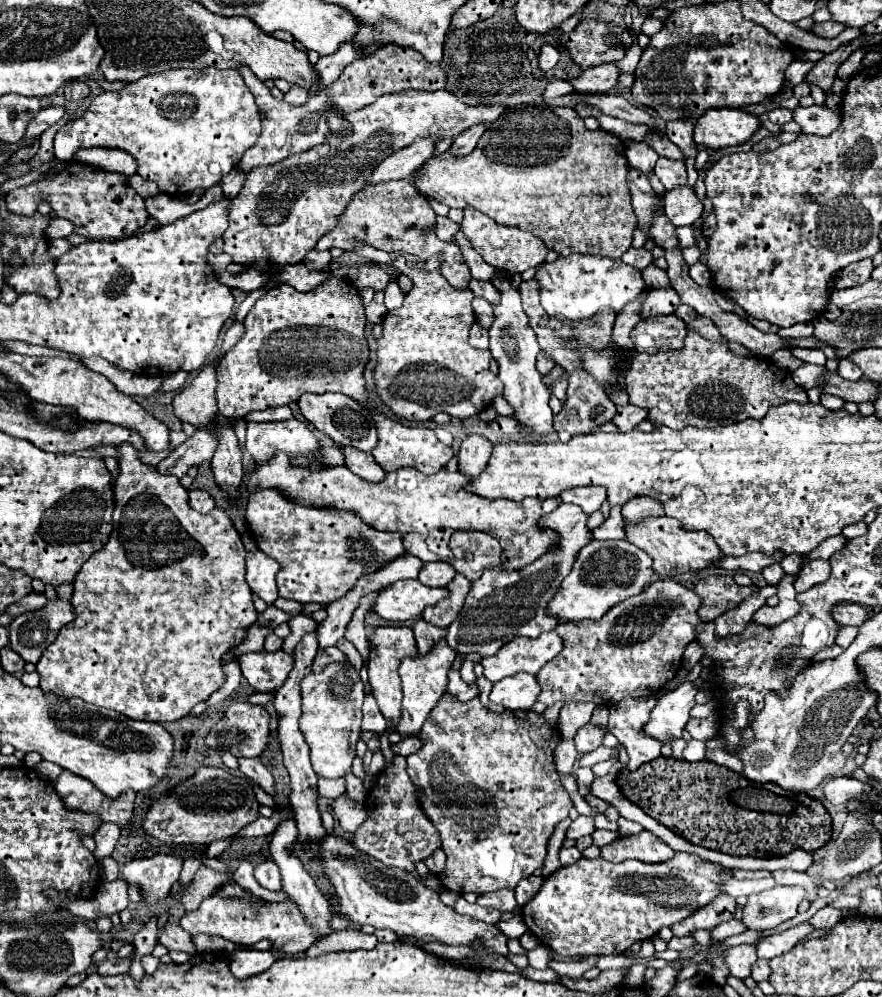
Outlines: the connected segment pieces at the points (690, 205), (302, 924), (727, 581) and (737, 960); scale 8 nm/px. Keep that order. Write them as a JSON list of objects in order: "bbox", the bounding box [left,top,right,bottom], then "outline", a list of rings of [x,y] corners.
[{"bbox":[665,185,703,227],"outline":[[[687,185],[673,191],[665,191],[665,215],[675,227],[693,225],[703,213],[703,203],[697,199],[695,191]]]},{"bbox":[179,891,315,957],"outline":[[[249,891],[241,899],[225,899],[219,895],[211,895],[197,909],[187,911],[179,924],[191,935],[197,933],[219,935],[237,945],[253,945],[261,939],[269,939],[273,941],[273,949],[281,957],[305,955],[305,951],[315,943],[315,933],[311,925],[305,921],[305,917],[301,917],[297,905],[293,905],[291,901],[267,903],[257,895],[251,895]]]},{"bbox":[695,575,757,621],"outline":[[[711,575],[695,585],[697,595],[703,599],[699,609],[699,617],[705,621],[713,621],[729,609],[735,609],[745,597],[757,591],[755,585],[741,587],[733,581],[731,575]]]},{"bbox":[725,945,757,981],"outline":[[[755,945],[731,947],[725,957],[725,963],[731,969],[731,975],[741,981],[751,977],[751,967],[755,961],[757,961],[757,947]]]}]

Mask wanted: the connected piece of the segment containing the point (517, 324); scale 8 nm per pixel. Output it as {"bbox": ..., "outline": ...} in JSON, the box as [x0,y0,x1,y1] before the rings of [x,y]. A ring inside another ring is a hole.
{"bbox":[489,269,553,437],"outline":[[[497,269],[495,275],[491,277],[491,283],[501,293],[501,299],[497,305],[493,305],[495,319],[489,329],[489,335],[491,335],[489,351],[495,357],[495,361],[499,363],[499,379],[505,385],[503,397],[515,407],[515,419],[521,421],[523,433],[545,437],[545,435],[553,433],[553,411],[547,405],[551,393],[543,385],[541,375],[535,369],[535,359],[537,359],[537,353],[541,351],[541,347],[537,343],[537,335],[529,327],[527,315],[521,307],[519,291],[517,291],[517,287],[511,285],[511,275],[505,273],[505,269]]]}

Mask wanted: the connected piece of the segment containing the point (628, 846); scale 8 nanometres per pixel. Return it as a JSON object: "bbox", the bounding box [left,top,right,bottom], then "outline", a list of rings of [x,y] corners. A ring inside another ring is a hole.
{"bbox":[601,831,675,863],"outline":[[[641,831],[639,835],[619,837],[611,845],[601,847],[601,857],[611,863],[623,863],[625,859],[637,859],[643,863],[665,863],[673,855],[675,851],[649,831]]]}

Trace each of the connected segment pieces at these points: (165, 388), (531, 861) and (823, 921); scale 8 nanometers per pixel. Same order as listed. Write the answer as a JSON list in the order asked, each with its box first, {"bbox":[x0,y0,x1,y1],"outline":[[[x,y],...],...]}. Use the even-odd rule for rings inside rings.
[{"bbox":[161,373,187,393],"outline":[[[171,373],[171,375],[165,375],[163,377],[163,385],[161,385],[161,393],[177,393],[185,387],[187,383],[187,373]]]},{"bbox":[407,693,573,895],"outline":[[[445,693],[443,699],[437,703],[437,707],[429,713],[419,737],[423,741],[423,747],[417,753],[407,757],[407,773],[413,781],[413,785],[417,785],[419,793],[421,793],[421,809],[425,811],[425,815],[437,827],[439,837],[441,837],[441,849],[447,855],[445,869],[443,869],[443,873],[439,873],[441,885],[449,891],[455,891],[455,893],[469,893],[471,891],[471,893],[477,893],[477,895],[497,891],[501,887],[515,889],[521,879],[533,875],[537,869],[543,867],[543,861],[545,861],[545,855],[547,855],[547,841],[549,841],[555,825],[559,821],[567,819],[569,811],[573,807],[573,801],[571,801],[569,793],[563,789],[563,783],[561,783],[559,773],[555,769],[553,751],[561,741],[557,721],[547,721],[545,715],[535,713],[535,711],[509,711],[509,709],[505,709],[501,713],[495,713],[495,711],[487,709],[479,699],[473,699],[469,703],[459,703],[453,697],[447,697],[447,693]]]},{"bbox":[811,905,843,929],"outline":[[[825,905],[811,917],[811,923],[815,925],[815,929],[825,929],[825,927],[835,927],[841,919],[843,919],[843,913],[839,909]]]}]

